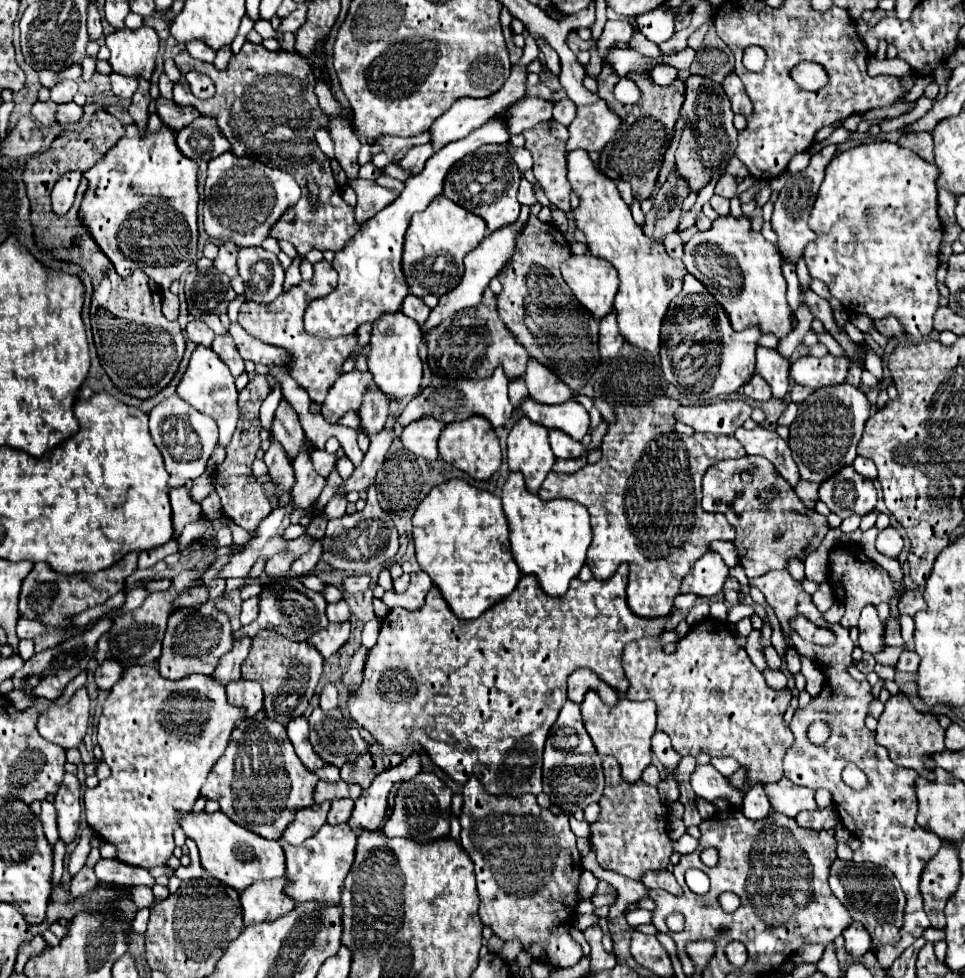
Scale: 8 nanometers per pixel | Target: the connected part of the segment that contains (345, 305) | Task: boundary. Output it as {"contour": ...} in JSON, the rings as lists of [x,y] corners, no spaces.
{"contour":[[[498,114],[492,120],[488,120],[480,130],[474,130],[462,140],[446,144],[440,152],[436,152],[428,160],[426,168],[406,182],[406,188],[394,200],[394,204],[386,206],[374,218],[364,222],[358,234],[352,238],[352,242],[348,242],[340,252],[334,254],[332,266],[340,274],[338,286],[330,296],[324,296],[308,306],[304,316],[306,332],[316,338],[338,338],[354,334],[356,328],[364,322],[376,322],[384,312],[398,312],[402,300],[410,294],[408,282],[402,272],[402,246],[412,214],[426,210],[432,198],[442,192],[444,176],[448,174],[454,162],[458,162],[466,154],[476,152],[482,144],[504,144],[508,142],[508,138],[510,134],[504,126],[504,118],[502,114]]]}

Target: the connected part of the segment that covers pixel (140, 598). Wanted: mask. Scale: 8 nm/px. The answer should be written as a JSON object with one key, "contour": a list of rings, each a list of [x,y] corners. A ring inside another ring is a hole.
{"contour":[[[132,588],[132,590],[128,590],[128,594],[126,594],[126,604],[124,604],[122,610],[132,610],[132,608],[140,606],[148,594],[150,594],[150,592],[148,592],[146,588]]]}

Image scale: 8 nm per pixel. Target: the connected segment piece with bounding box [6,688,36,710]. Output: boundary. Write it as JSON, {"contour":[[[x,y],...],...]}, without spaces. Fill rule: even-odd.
{"contour":[[[14,688],[12,692],[8,692],[6,696],[8,696],[10,704],[12,704],[14,708],[20,708],[20,710],[24,710],[24,708],[30,708],[32,704],[36,704],[36,698],[34,698],[34,696],[28,696],[28,694],[24,694],[24,692],[16,690],[16,688]]]}

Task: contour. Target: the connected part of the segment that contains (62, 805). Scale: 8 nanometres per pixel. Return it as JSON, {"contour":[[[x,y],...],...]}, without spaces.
{"contour":[[[66,774],[54,800],[56,816],[58,816],[58,832],[64,844],[74,842],[78,836],[80,814],[82,814],[80,798],[82,798],[82,790],[80,790],[78,778],[74,774]]]}

